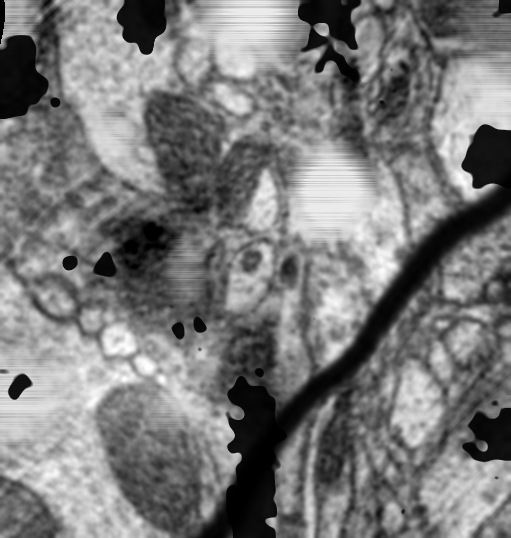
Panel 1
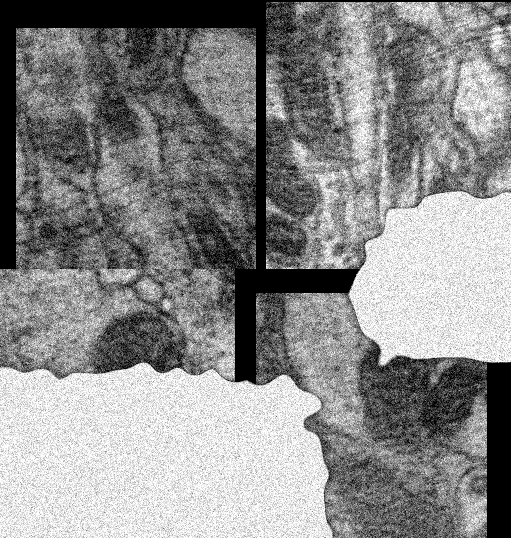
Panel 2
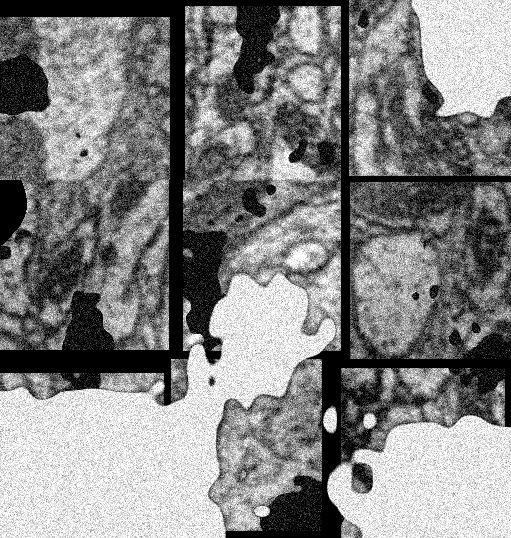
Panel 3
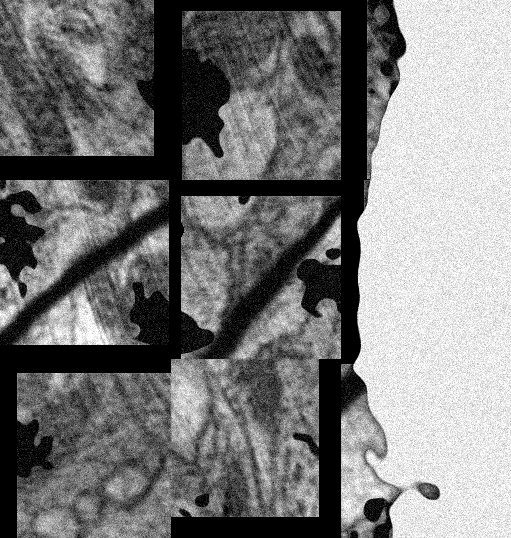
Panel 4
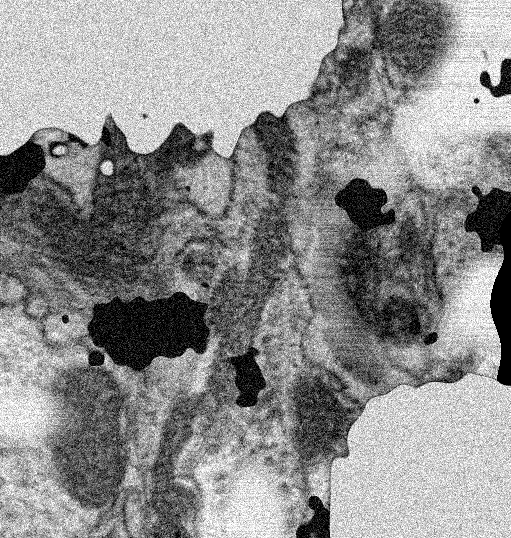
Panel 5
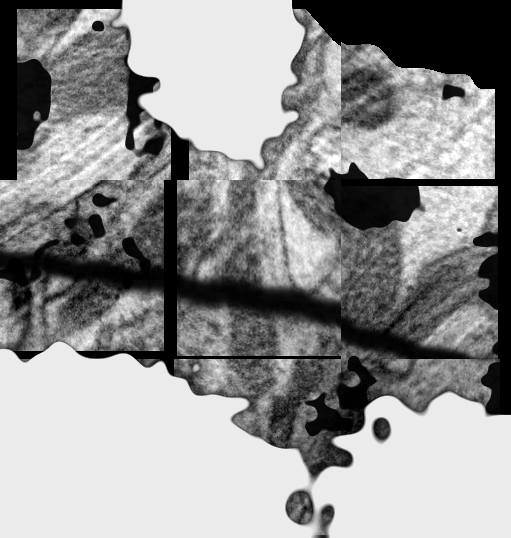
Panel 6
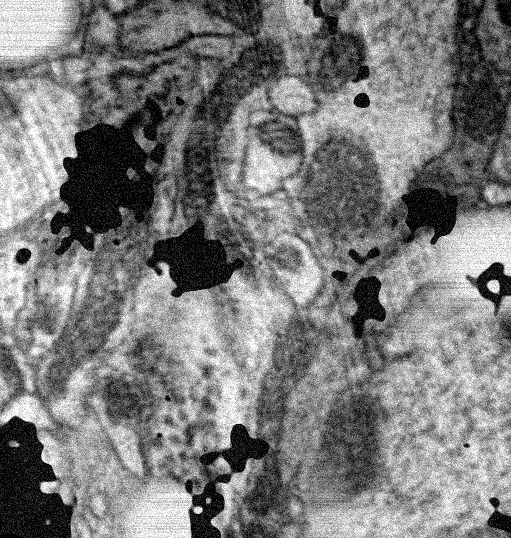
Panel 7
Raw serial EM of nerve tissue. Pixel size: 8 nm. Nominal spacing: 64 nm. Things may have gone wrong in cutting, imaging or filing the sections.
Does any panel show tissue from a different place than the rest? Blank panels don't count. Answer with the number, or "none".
none

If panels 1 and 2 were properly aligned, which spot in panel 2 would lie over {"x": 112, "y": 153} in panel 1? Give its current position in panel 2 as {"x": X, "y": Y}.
{"x": 329, "y": 406}

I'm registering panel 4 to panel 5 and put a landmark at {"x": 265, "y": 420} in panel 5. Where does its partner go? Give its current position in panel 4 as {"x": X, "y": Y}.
{"x": 310, "y": 371}

